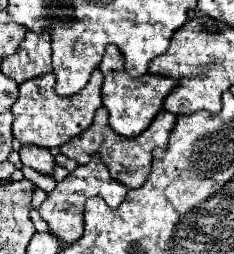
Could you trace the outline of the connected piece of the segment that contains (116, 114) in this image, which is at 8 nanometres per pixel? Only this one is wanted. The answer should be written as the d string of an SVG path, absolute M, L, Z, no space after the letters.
M107 46L103 60L99 64L99 70L105 76L101 94L103 94L103 106L109 110L109 126L125 138L139 136L151 124L151 120L157 116L157 112L163 108L163 98L179 84L173 78L155 76L155 74L145 74L139 78L129 76L123 68L123 56L121 56L119 48L115 48L115 46Z

